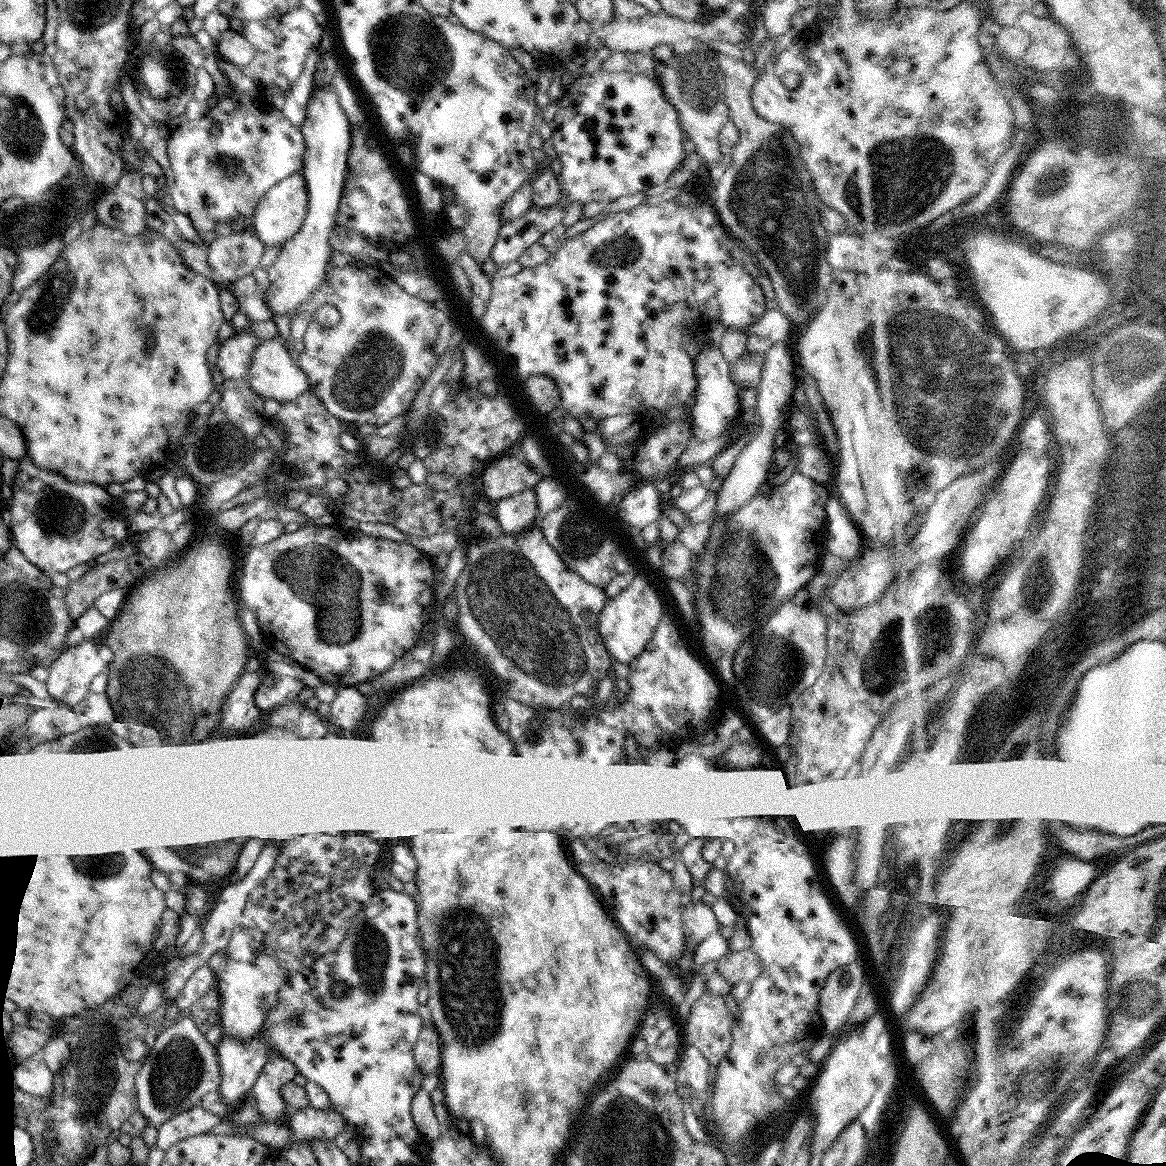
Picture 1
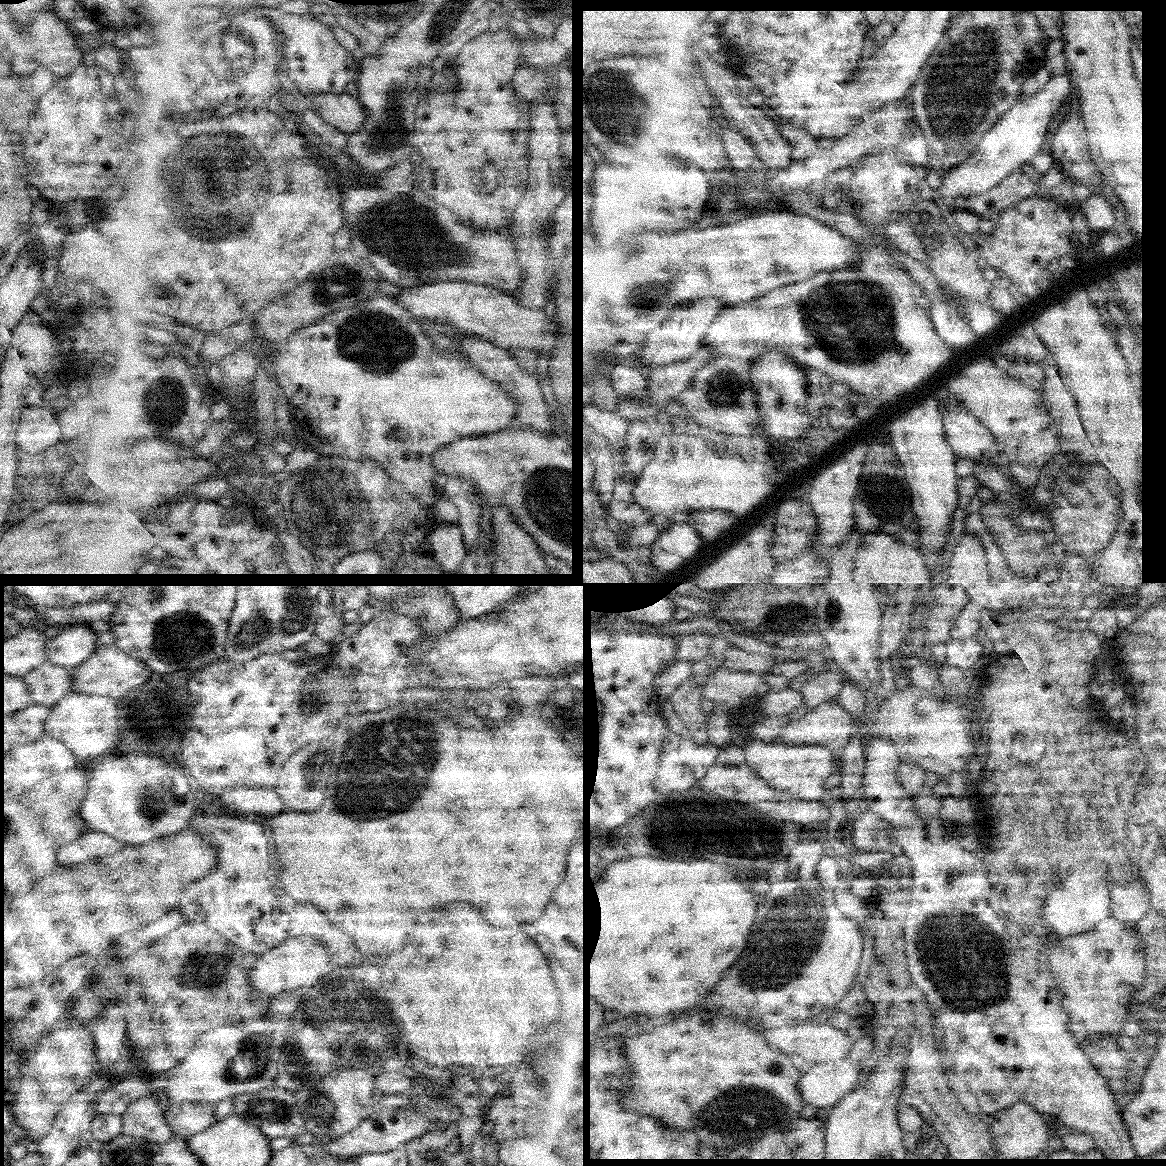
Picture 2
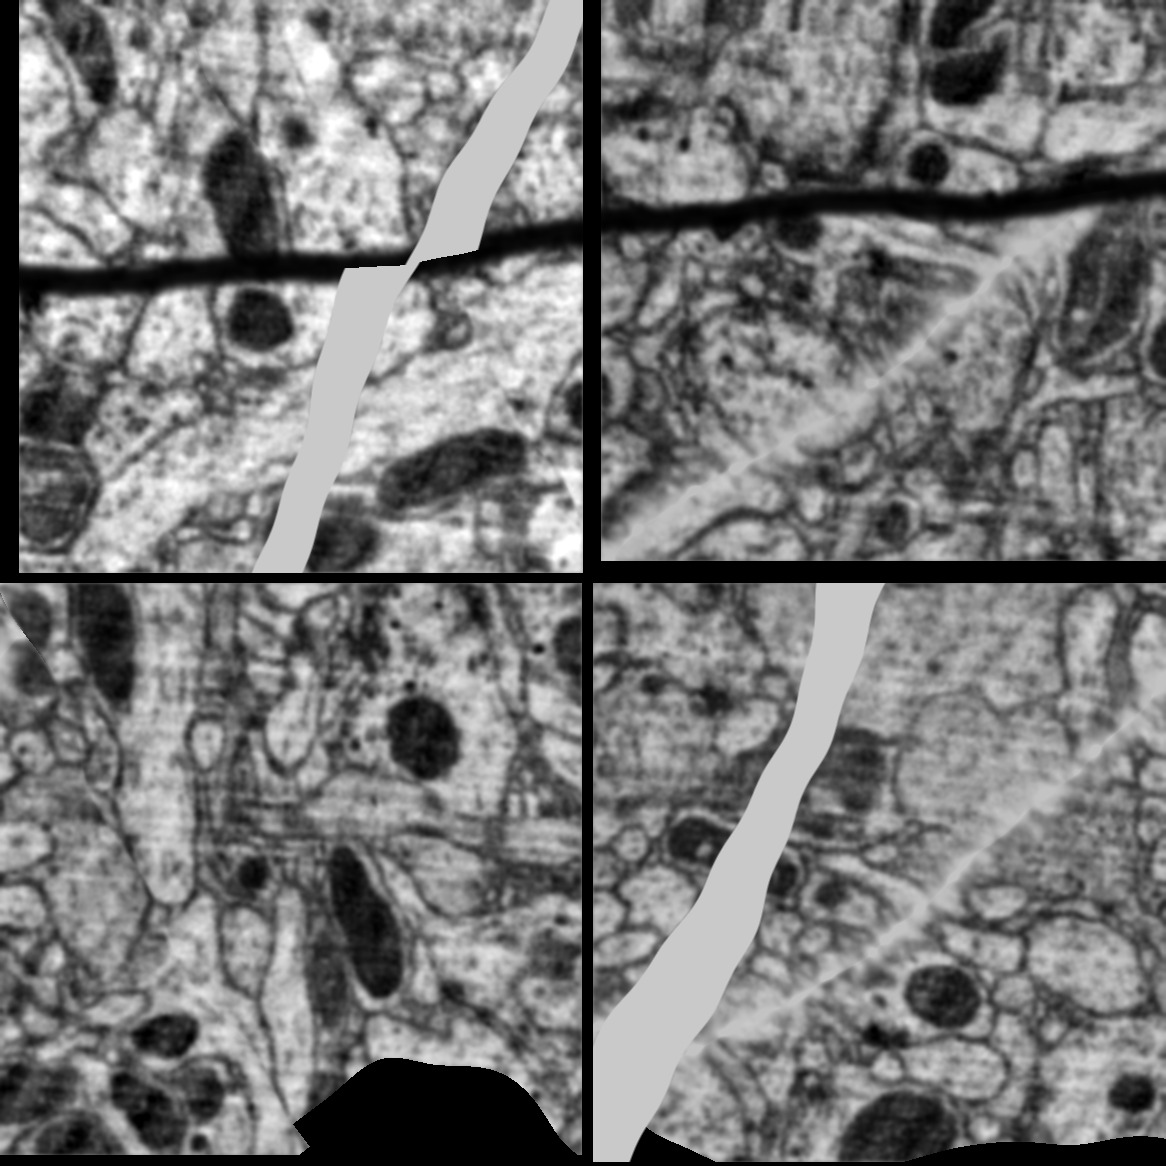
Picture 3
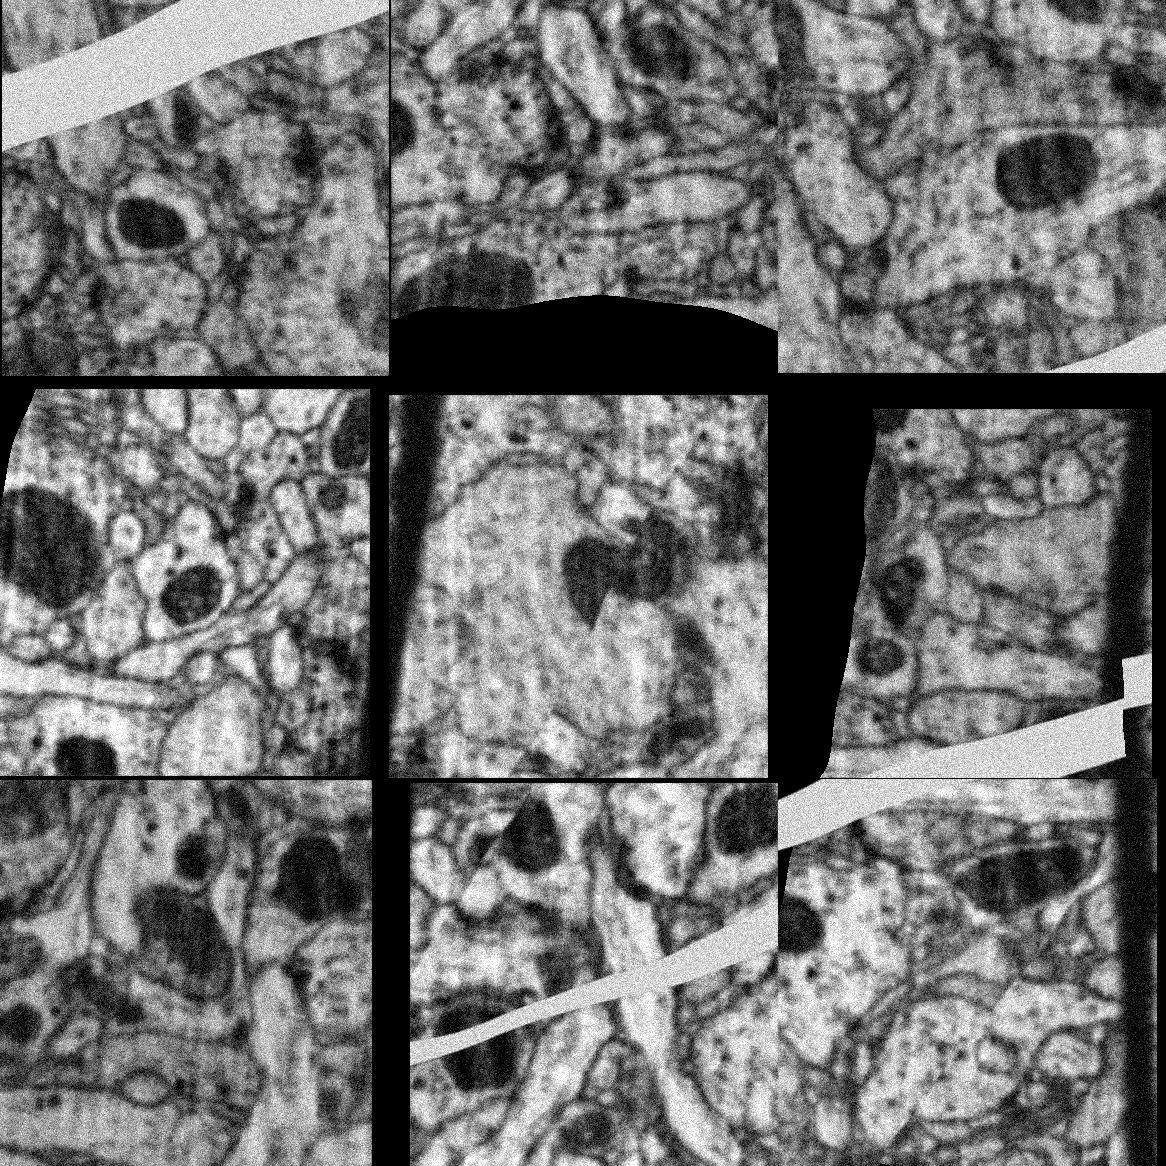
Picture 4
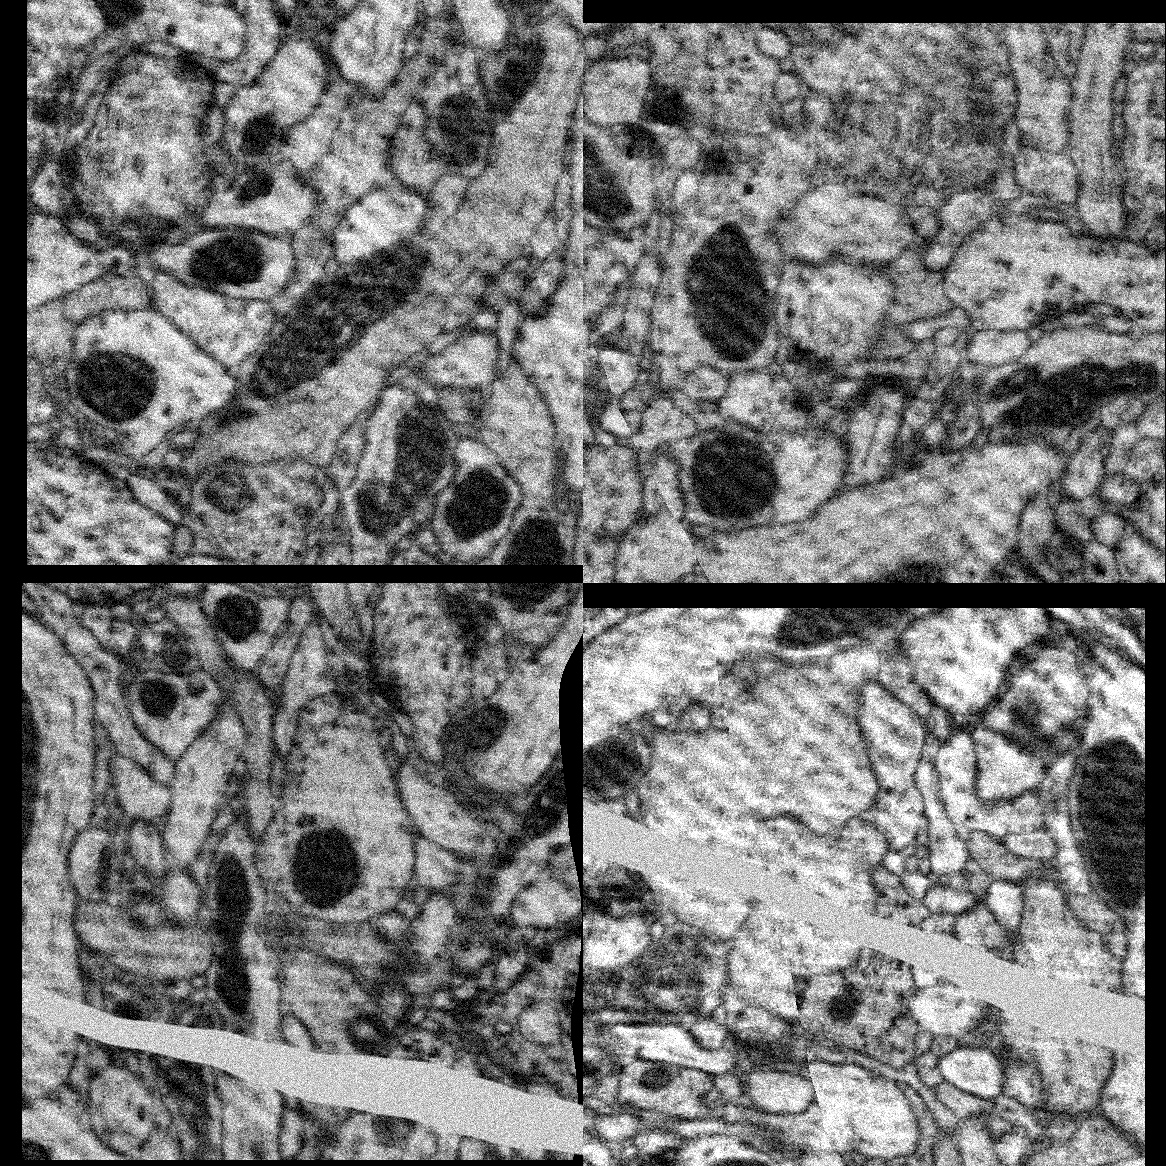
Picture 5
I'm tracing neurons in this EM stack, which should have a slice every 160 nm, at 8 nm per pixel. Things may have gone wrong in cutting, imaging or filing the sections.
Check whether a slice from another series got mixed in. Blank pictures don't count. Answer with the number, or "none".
1

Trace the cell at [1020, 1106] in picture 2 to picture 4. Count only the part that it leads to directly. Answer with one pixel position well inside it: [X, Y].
[858, 211]

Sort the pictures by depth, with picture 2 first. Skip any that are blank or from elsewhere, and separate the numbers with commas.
2, 4, 3, 5

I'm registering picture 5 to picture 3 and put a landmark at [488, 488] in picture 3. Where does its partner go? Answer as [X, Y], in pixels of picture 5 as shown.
[898, 615]

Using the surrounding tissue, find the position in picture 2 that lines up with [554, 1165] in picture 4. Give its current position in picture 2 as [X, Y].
[962, 253]

